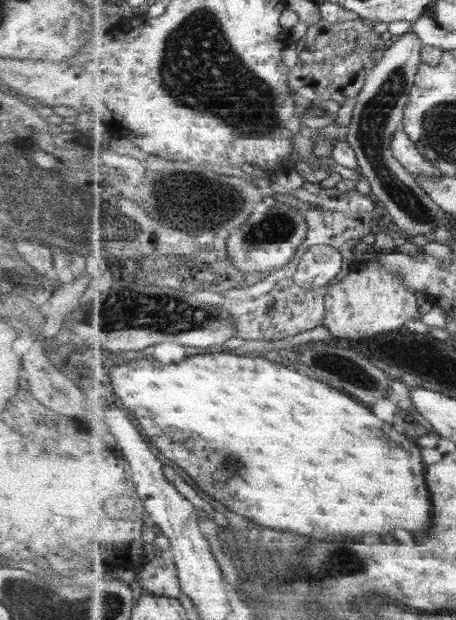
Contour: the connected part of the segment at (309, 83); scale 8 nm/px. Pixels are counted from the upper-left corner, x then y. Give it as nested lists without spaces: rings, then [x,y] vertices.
[[[321,19],[309,27],[307,34],[297,42],[297,63],[292,67],[290,84],[293,92],[311,98],[312,100],[334,100],[343,104],[350,98],[355,98],[361,92],[366,76],[379,64],[385,54],[385,39],[387,35],[378,34],[373,30],[374,23],[367,19],[348,20],[332,23]]]

